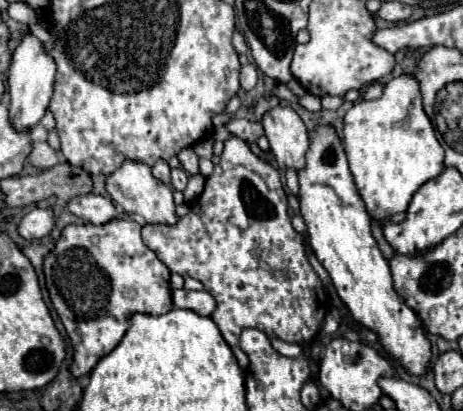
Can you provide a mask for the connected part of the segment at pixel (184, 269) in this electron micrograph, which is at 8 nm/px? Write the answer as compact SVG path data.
M233 136L225 142L225 150L213 174L205 178L205 190L197 202L197 208L179 218L173 226L143 226L143 242L161 258L161 262L183 278L197 278L217 300L217 308L211 318L243 370L249 366L247 354L239 348L239 336L245 328L263 330L269 338L277 336L291 344L303 344L311 342L319 334L329 308L323 282L307 260L303 240L293 230L287 208L287 196L281 186L279 172L259 160L241 138Z

